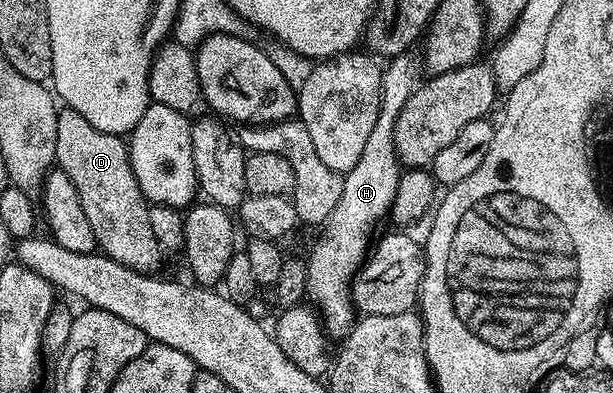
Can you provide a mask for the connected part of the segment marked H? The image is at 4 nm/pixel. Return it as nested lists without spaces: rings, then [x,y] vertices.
[[[413,51],[389,57],[387,64],[390,65],[381,69],[380,108],[376,124],[368,135],[359,162],[343,175],[340,202],[336,202],[336,206],[330,211],[330,219],[321,229],[322,237],[315,242],[310,258],[305,261],[306,291],[309,299],[314,299],[313,307],[330,338],[344,338],[356,323],[356,309],[350,300],[348,285],[368,255],[372,237],[375,235],[374,224],[380,223],[382,216],[384,220],[394,201],[403,173],[394,149],[396,118],[400,118],[400,110],[404,110],[404,102],[408,102],[408,98],[412,98],[412,94],[416,94],[416,90],[424,82],[421,59]]]

